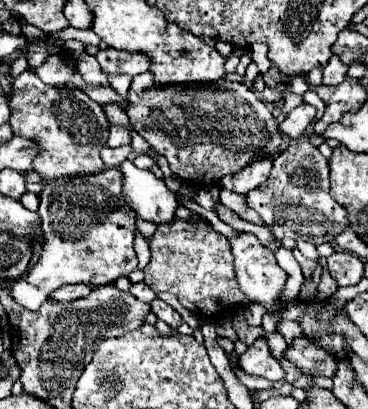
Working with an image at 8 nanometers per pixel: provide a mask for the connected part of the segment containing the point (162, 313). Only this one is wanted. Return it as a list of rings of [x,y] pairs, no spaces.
[[[156,297],[156,299],[150,303],[150,309],[152,309],[152,313],[154,313],[160,321],[168,323],[170,327],[180,327],[180,325],[182,325],[180,313],[178,313],[174,307],[170,307],[168,303],[164,303],[162,299]]]

